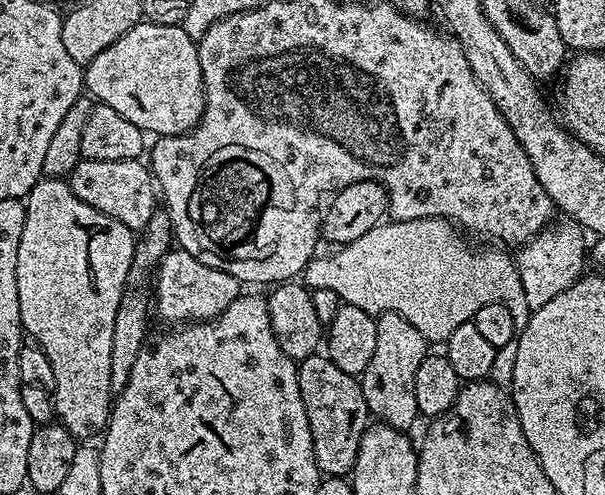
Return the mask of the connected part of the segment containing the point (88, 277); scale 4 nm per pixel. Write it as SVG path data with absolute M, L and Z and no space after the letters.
M65 179L38 180L24 198L24 203L24 234L20 234L20 250L16 254L16 290L20 298L22 327L25 335L44 350L48 362L52 362L52 395L54 408L58 411L57 419L76 438L97 437L110 422L109 366L113 322L116 321L121 296L127 289L126 279L133 262L136 233L124 226L124 222L100 214L100 210L88 206L88 202L80 202Z

